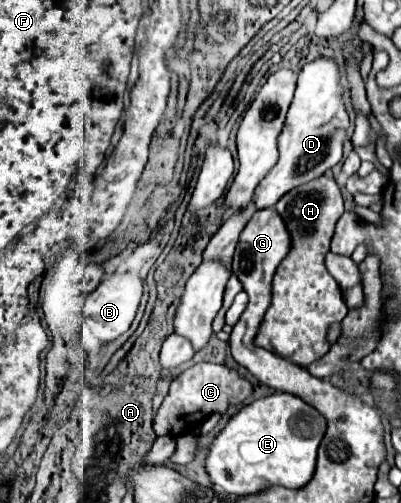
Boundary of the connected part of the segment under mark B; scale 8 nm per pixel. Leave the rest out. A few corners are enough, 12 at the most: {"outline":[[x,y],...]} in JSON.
{"outline":[[111,274],[85,300],[83,316],[101,342],[129,330],[137,274]]}

